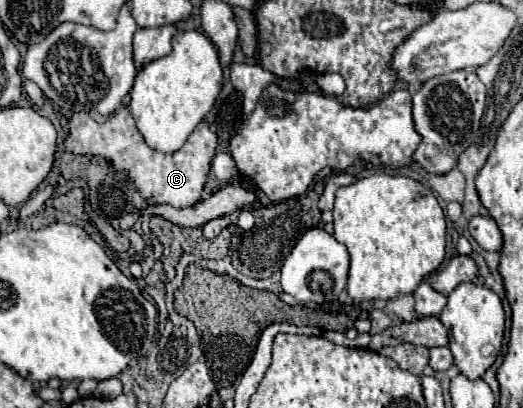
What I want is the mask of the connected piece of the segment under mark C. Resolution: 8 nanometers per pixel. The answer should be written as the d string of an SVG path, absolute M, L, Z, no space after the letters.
M126 107L118 109L108 119L94 119L88 113L80 111L70 117L68 123L68 137L64 141L64 151L74 155L88 155L88 157L100 157L112 163L114 171L126 171L128 179L136 187L136 191L148 201L148 203L166 203L177 209L190 207L198 201L202 187L206 183L210 161L214 157L216 149L216 135L210 131L208 123L202 121L184 147L172 155L158 153L150 149L140 133L134 129L134 119L130 117L130 111Z

